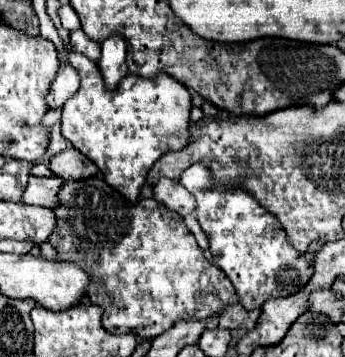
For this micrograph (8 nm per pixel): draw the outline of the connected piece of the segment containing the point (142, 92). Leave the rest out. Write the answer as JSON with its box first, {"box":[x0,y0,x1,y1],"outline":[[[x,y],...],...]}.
{"box":[61,53,191,201],"outline":[[[71,53],[69,63],[73,63],[79,71],[81,87],[63,105],[61,133],[73,143],[73,147],[79,147],[79,151],[97,165],[103,179],[113,189],[117,189],[129,201],[135,201],[153,163],[167,153],[169,147],[181,149],[187,145],[191,95],[185,85],[163,71],[153,79],[127,75],[121,79],[117,89],[109,91],[101,79],[97,63],[79,53]]]}

